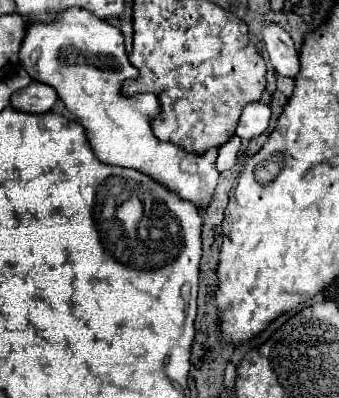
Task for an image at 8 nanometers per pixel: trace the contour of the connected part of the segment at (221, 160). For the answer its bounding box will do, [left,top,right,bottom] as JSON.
[218,137,240,171]

